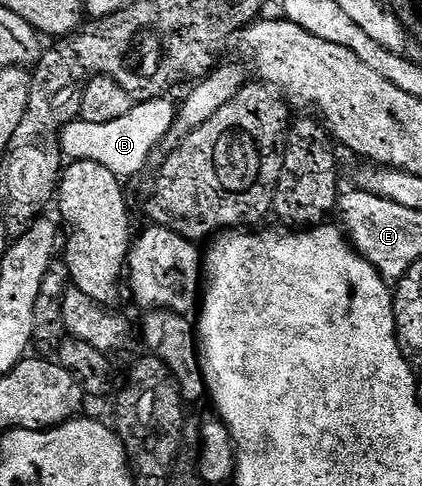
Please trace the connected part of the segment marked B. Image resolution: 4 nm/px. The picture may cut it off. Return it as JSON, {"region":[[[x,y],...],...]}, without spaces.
{"region":[[[167,99],[131,104],[128,115],[112,119],[112,123],[88,123],[75,119],[62,129],[61,147],[63,158],[70,161],[91,161],[108,167],[112,175],[120,179],[134,177],[150,161],[154,148],[176,125],[176,105]]]}

